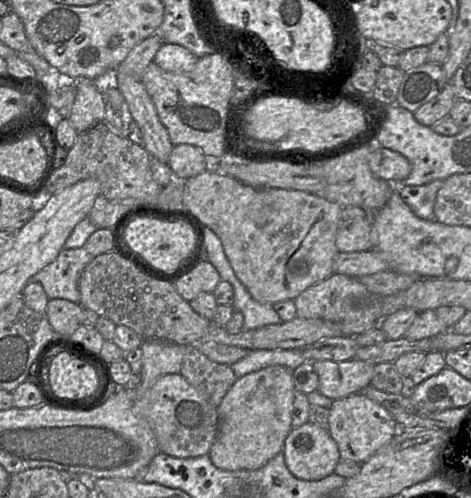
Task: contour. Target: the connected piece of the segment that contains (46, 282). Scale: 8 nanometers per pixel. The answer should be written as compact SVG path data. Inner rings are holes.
M83 247L62 249L56 259L30 277L27 284L40 283L49 299L80 303L78 282L93 258Z

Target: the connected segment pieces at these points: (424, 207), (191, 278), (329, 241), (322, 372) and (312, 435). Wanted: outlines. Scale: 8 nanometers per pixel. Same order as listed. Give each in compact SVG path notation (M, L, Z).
M436 179L423 185L394 185L395 191L421 219L436 220L434 204L444 180Z
M203 261L189 274L180 278L174 286L181 297L190 302L200 293L213 293L220 281L217 269L209 261Z
M206 170L205 172L184 181L183 206L184 209L189 210L196 215L204 226L213 230L220 238L225 255L236 276L247 288L251 296L260 303L273 305L285 300L294 300L308 287L325 280L334 273L333 263L335 257L339 253L335 240L339 224L342 220L341 213L343 207L338 203L327 200L323 196L301 190L255 188L227 176L222 172Z
M353 358L342 362L318 360L313 366L319 379L318 391L338 400L360 393L369 386L375 365Z
M311 422L289 432L282 452L290 473L305 481L330 476L341 459L337 443L328 430Z

